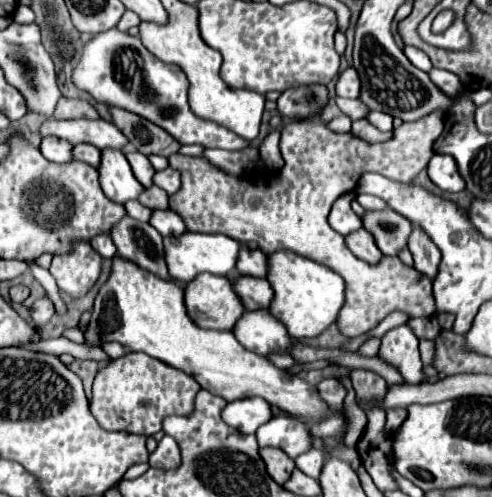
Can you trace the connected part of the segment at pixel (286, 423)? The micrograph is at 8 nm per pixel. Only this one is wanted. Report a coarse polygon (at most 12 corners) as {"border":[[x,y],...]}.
{"border":[[277,415],[257,429],[259,447],[291,459],[311,447],[307,425]]}

